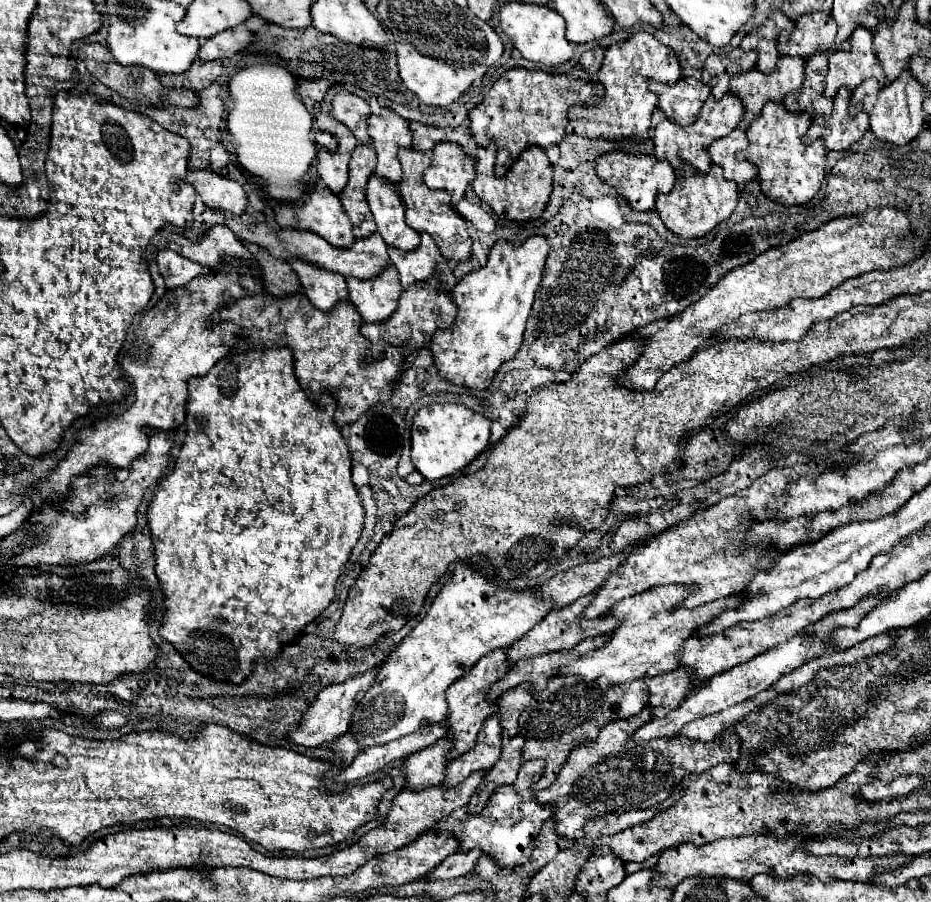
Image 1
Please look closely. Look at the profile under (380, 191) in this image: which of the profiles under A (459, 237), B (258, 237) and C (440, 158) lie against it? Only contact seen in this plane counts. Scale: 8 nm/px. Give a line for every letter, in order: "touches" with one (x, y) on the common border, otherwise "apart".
A: touches (404, 213)
B: touches (383, 238)
C: apart

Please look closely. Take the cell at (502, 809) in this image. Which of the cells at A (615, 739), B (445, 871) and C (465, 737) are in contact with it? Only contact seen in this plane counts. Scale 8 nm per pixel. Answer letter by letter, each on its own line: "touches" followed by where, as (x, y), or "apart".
A: touches (544, 804)
B: touches (471, 849)
C: apart

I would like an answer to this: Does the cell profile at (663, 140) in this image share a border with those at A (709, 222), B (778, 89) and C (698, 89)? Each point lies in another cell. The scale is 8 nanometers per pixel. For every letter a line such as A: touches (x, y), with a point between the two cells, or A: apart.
A: touches (694, 170)
B: touches (743, 106)
C: touches (692, 122)

